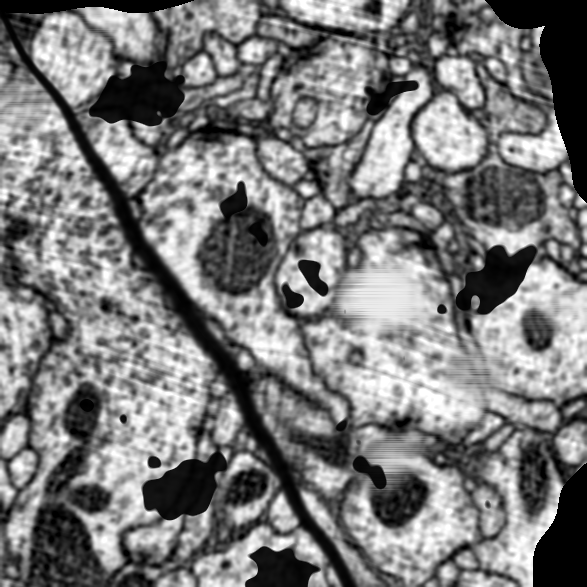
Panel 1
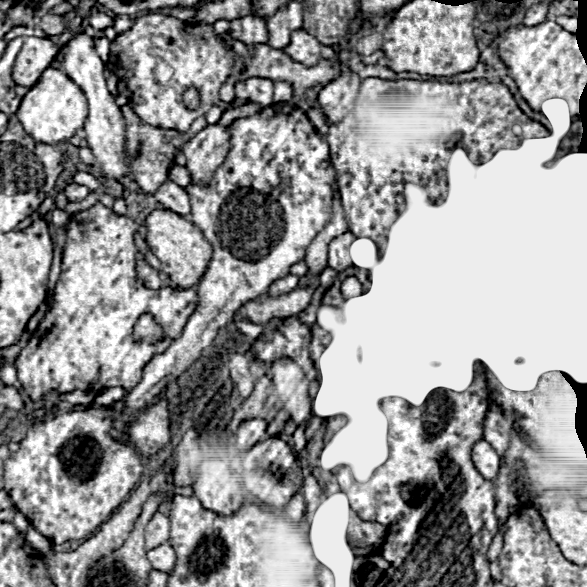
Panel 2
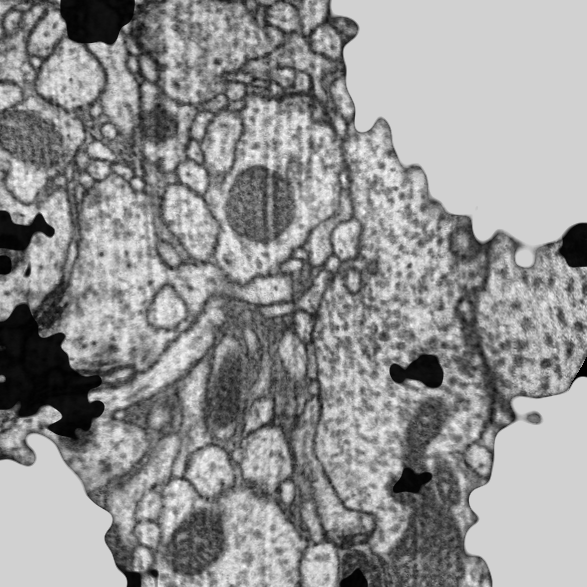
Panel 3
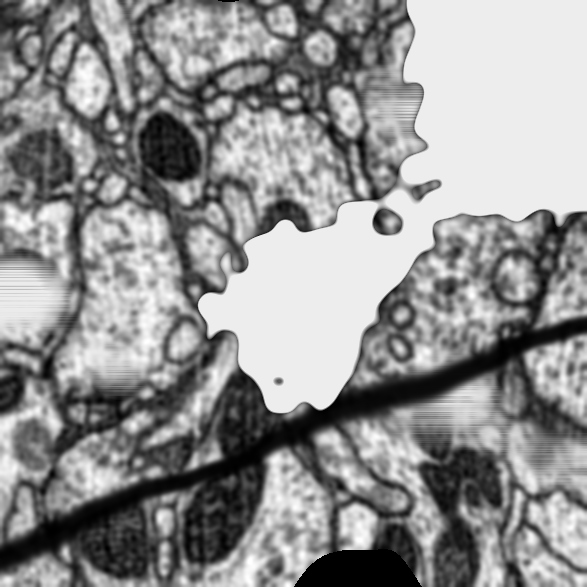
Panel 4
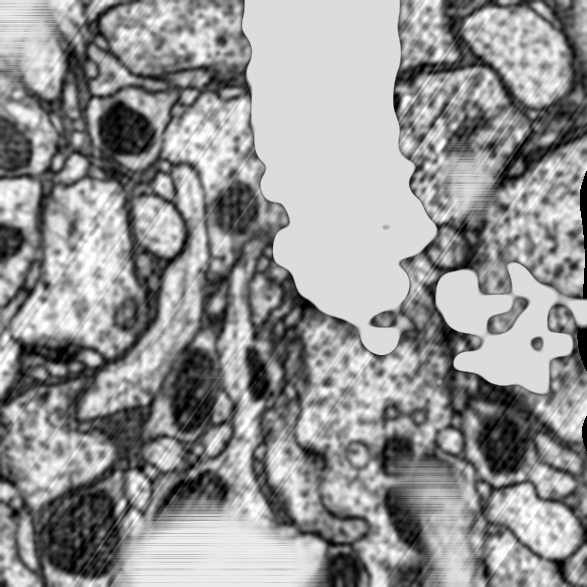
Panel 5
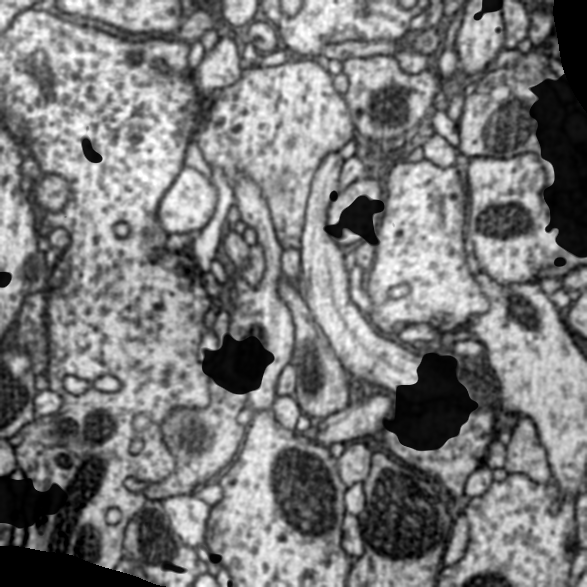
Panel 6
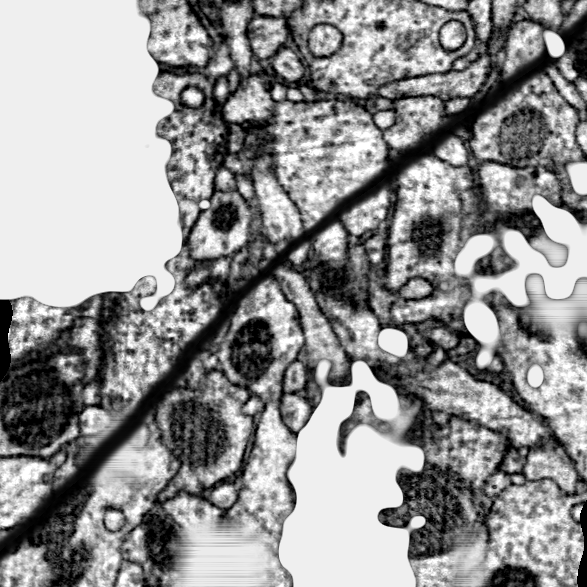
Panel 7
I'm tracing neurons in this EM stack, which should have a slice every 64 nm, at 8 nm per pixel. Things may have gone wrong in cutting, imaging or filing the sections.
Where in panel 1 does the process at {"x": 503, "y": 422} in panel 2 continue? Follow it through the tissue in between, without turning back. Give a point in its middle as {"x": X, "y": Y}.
{"x": 13, "y": 439}

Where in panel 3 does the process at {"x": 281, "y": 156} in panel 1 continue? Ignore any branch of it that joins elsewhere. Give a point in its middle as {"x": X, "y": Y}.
{"x": 223, "y": 131}

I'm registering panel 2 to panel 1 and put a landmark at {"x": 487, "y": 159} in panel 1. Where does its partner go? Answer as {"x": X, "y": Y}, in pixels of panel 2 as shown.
{"x": 19, "y": 133}

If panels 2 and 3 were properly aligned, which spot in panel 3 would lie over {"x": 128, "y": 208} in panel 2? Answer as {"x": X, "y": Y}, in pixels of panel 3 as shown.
{"x": 145, "y": 184}

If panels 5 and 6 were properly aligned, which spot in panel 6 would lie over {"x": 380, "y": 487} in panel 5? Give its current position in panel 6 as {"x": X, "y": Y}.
{"x": 117, "y": 449}

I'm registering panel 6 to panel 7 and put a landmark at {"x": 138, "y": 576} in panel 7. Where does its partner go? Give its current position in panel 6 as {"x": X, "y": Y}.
{"x": 133, "y": 567}

